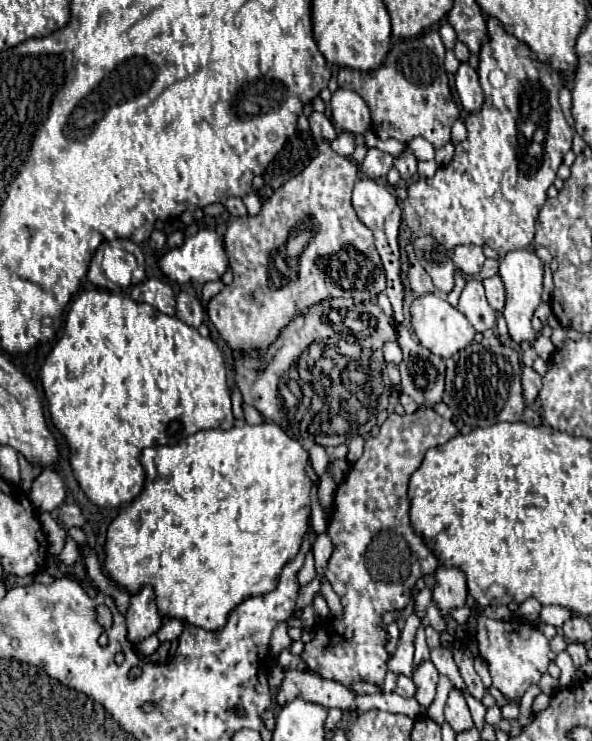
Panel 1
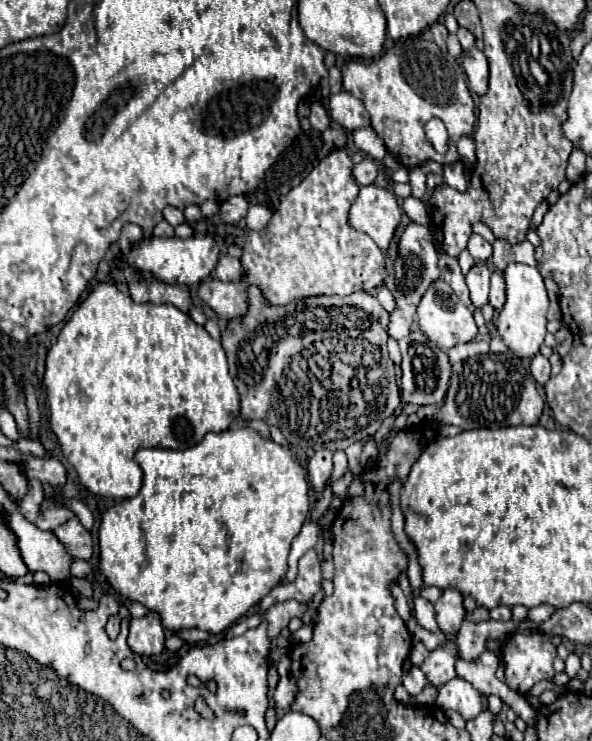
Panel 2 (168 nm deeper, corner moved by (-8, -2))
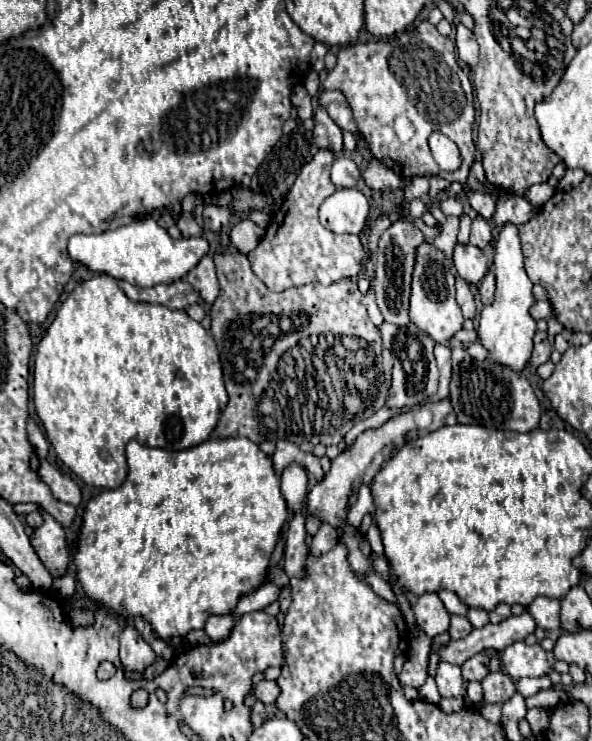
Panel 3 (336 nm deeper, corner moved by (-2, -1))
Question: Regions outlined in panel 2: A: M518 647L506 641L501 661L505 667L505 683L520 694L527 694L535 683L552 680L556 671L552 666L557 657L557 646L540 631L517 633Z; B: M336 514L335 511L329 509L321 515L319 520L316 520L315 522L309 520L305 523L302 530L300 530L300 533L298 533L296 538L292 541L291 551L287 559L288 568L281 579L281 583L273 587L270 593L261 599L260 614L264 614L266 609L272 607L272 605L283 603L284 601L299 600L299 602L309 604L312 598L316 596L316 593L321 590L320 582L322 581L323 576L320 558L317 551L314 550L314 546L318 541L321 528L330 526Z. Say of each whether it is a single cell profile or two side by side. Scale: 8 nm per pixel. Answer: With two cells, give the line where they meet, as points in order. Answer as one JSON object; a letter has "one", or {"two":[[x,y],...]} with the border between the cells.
{"A":"one","B":{"two":[[313,549],[310,548],[298,560],[297,574],[294,580],[281,583]]}}

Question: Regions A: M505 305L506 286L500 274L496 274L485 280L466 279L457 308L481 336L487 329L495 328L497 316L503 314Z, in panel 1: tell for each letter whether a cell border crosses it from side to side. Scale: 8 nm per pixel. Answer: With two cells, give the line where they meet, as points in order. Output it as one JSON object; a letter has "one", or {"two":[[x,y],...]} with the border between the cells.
{"A":{"two":[[483,280],[482,285],[487,303],[498,314]]}}

